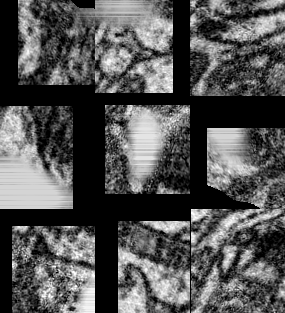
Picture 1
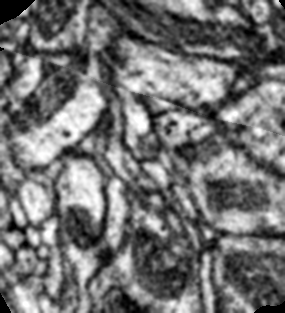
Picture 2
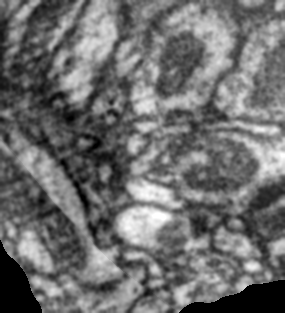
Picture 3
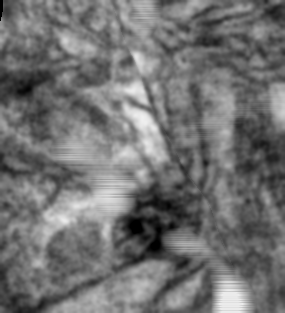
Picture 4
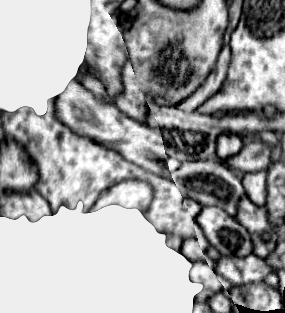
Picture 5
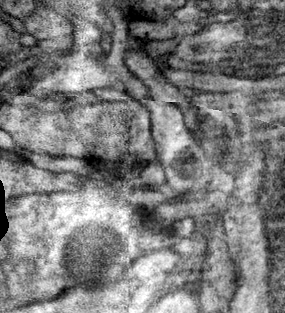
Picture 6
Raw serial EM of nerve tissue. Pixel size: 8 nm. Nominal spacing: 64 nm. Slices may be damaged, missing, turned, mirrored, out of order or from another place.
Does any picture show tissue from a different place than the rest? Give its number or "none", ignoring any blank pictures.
5

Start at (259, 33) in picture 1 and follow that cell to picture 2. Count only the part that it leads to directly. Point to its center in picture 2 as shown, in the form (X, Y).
(118, 205)

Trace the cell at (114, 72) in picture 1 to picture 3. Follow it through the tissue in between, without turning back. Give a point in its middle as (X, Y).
(155, 304)

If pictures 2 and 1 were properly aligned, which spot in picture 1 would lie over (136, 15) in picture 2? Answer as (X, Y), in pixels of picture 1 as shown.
(55, 115)

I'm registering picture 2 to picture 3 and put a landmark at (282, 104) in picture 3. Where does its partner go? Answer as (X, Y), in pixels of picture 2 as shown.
(249, 292)

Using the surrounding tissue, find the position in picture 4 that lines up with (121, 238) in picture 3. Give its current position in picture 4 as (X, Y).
(166, 52)

